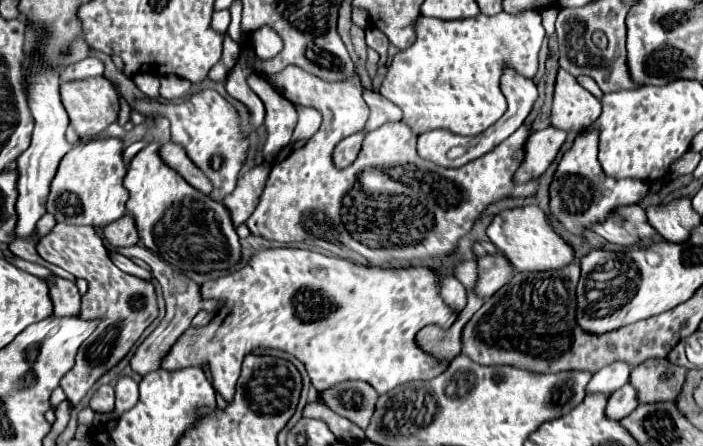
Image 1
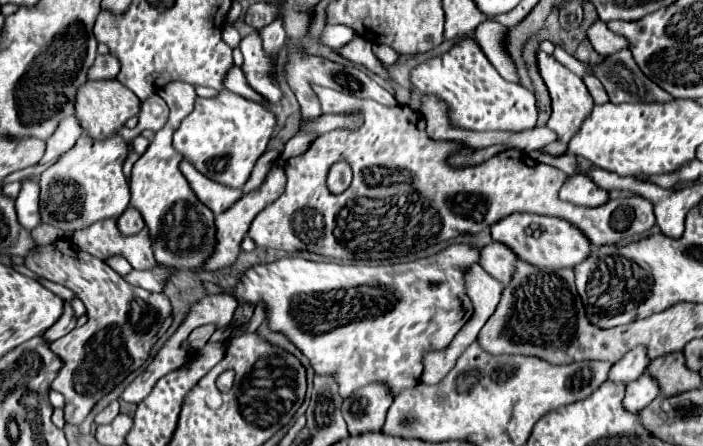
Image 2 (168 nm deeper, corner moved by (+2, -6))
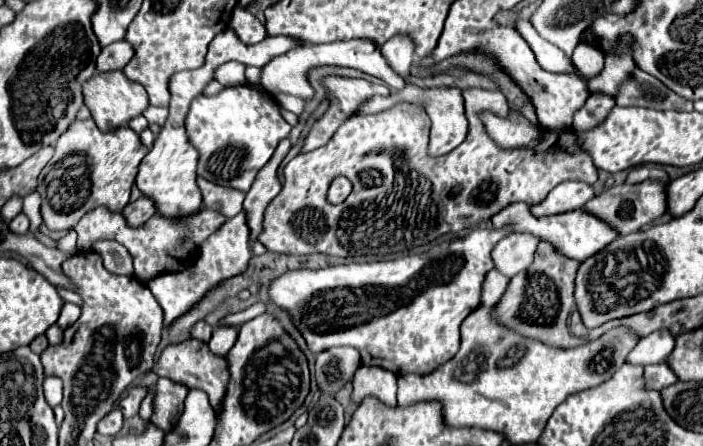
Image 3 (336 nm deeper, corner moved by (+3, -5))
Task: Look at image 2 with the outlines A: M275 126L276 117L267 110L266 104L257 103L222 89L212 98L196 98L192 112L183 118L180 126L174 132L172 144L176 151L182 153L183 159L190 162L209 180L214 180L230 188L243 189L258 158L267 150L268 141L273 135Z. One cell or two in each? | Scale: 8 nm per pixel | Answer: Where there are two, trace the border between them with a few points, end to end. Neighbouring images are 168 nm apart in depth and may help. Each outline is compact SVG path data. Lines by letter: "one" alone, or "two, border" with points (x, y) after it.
A: one

